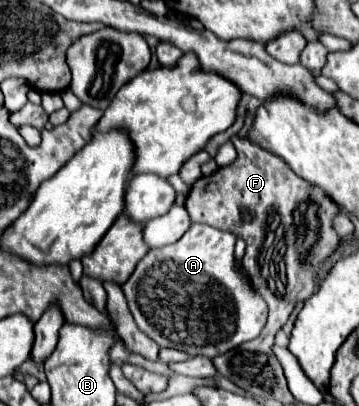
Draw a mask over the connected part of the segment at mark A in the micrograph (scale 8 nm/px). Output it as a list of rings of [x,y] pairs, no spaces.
[[[192,224],[178,242],[152,248],[122,284],[138,328],[160,346],[206,358],[254,340],[266,324],[268,306],[234,270],[234,242],[236,236],[230,232]]]

